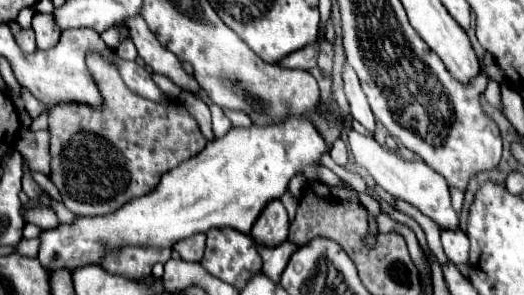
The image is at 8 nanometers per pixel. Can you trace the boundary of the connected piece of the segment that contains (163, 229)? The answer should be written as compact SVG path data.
M181 91L179 101L189 109L195 119L201 125L203 135L211 141L203 151L199 151L195 157L187 159L179 167L167 171L157 185L155 191L137 197L129 201L125 207L121 207L113 215L105 217L77 217L71 225L61 223L53 231L43 231L41 233L41 249L39 249L39 261L45 269L55 271L55 269L75 269L81 265L89 263L99 263L101 261L101 251L105 247L171 247L175 241L191 237L195 233L207 233L211 227L233 227L241 233L249 233L261 211L275 199L281 199L281 195L287 189L287 183L295 175L305 175L307 181L319 181L317 169L321 167L321 157L329 153L329 145L317 131L317 127L303 115L289 115L285 121L277 125L251 125L251 127L231 127L223 137L213 141L211 135L211 111L209 107L201 101L195 99L195 95L189 95L187 91Z

